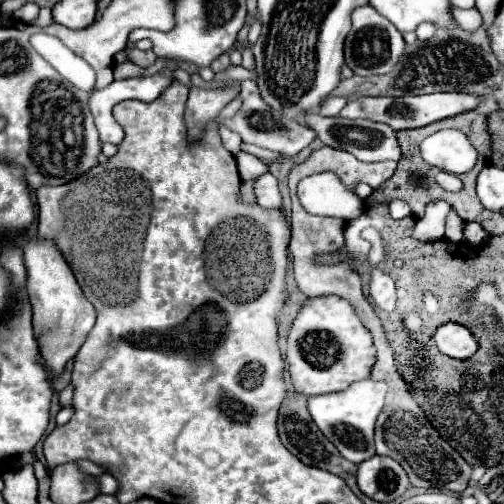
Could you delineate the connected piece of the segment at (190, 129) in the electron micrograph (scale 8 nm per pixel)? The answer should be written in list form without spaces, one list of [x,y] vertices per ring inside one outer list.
[[[230,84],[218,90],[192,88],[186,102],[186,114],[184,114],[188,138],[192,142],[198,142],[208,122],[212,122],[220,114],[220,110],[238,96],[238,92],[240,92],[240,84]]]

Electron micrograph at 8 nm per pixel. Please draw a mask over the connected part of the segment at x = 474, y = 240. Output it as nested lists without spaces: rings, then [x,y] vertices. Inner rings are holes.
[[[470,222],[466,224],[466,230],[464,230],[464,242],[472,244],[472,246],[482,246],[490,236],[480,228],[480,224],[476,222]]]

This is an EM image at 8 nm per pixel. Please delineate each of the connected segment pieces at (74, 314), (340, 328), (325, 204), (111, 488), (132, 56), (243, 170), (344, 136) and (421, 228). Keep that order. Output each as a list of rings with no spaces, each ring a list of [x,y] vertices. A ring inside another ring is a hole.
[[[34,238],[28,240],[24,246],[24,264],[26,264],[26,282],[28,282],[28,296],[34,310],[34,334],[40,344],[42,358],[46,366],[60,374],[64,364],[76,356],[80,346],[86,340],[86,334],[94,326],[96,310],[84,296],[80,284],[74,278],[72,268],[64,260],[62,252],[56,248],[52,240]]]
[[[320,296],[308,298],[300,308],[288,336],[286,360],[296,392],[318,396],[340,392],[352,382],[366,380],[376,362],[376,348],[370,332],[344,298]]]
[[[332,172],[308,176],[298,184],[298,198],[312,214],[351,220],[359,217],[365,208],[364,200],[349,191]]]
[[[100,474],[100,476],[96,476],[96,482],[98,482],[100,492],[104,492],[104,494],[116,494],[116,490],[118,490],[118,480],[112,474]]]
[[[126,46],[126,56],[128,56],[128,61],[142,67],[147,68],[150,63],[154,63],[157,59],[152,50],[141,51],[134,46]],[[127,48],[127,49],[126,49]]]
[[[240,150],[236,154],[236,158],[238,158],[238,170],[242,174],[242,180],[256,180],[268,172],[268,164],[262,162],[260,158],[248,154],[248,152]]]
[[[308,112],[304,114],[304,122],[318,134],[318,138],[332,148],[346,150],[354,154],[362,162],[384,162],[384,160],[400,160],[400,146],[396,142],[396,132],[390,126],[372,120],[346,120],[346,118],[322,118],[320,114]]]
[[[446,202],[428,204],[426,214],[416,222],[412,236],[420,242],[434,242],[444,238],[444,224],[446,224],[448,212],[450,212],[450,206]]]

